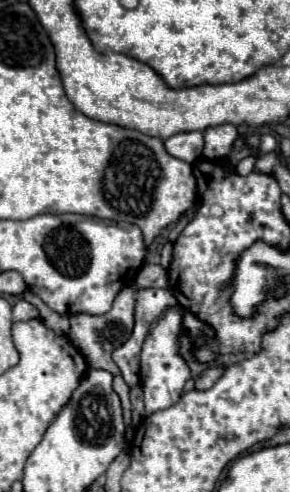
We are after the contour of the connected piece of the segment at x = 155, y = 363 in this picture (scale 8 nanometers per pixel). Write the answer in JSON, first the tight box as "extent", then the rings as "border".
{"extent":[141,307,191,413],"border":[[[173,307],[165,313],[153,331],[147,335],[141,351],[141,387],[145,395],[145,411],[155,413],[175,405],[181,399],[181,391],[185,381],[191,377],[191,371],[185,359],[179,355],[179,335],[183,333],[183,309]]]}

